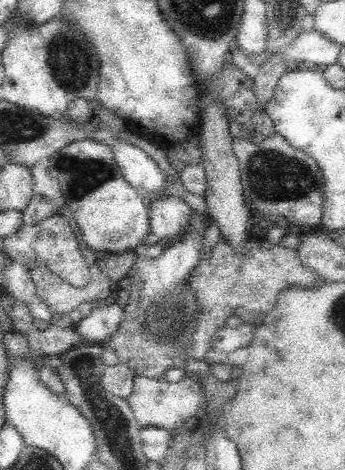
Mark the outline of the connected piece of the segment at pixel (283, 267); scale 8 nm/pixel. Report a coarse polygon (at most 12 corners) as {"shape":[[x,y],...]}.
{"shape":[[223,237],[190,271],[200,316],[188,358],[209,360],[230,316],[262,324],[290,286],[322,286],[297,250]]}

